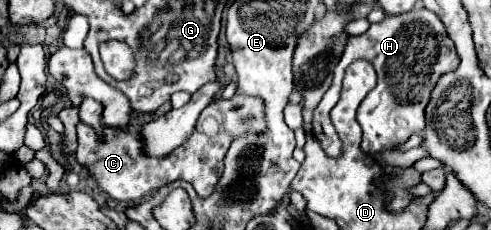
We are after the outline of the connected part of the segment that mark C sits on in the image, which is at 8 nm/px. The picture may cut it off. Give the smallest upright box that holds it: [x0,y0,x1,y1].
[76,94,266,201]

